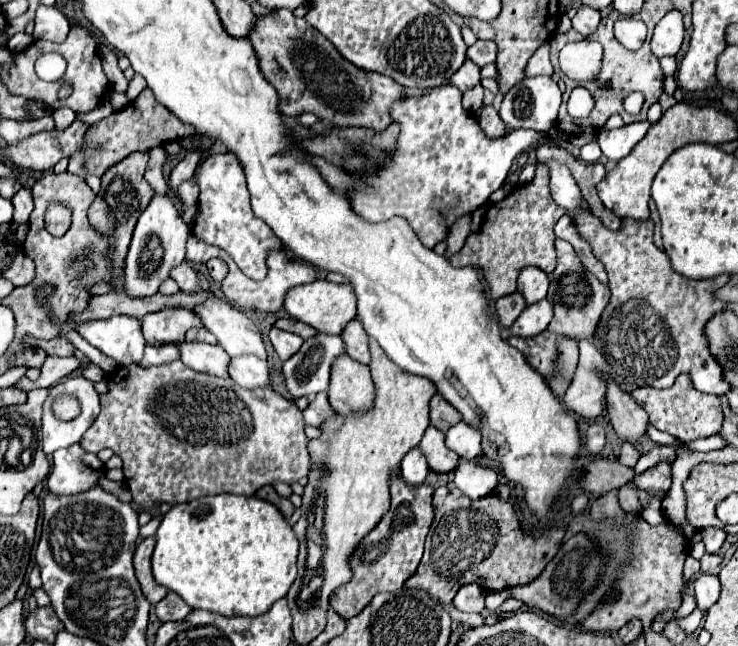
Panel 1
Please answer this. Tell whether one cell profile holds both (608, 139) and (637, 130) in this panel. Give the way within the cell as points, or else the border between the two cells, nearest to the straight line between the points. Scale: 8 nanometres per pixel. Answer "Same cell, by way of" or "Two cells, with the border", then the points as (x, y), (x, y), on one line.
Same cell, by way of (624, 144)

